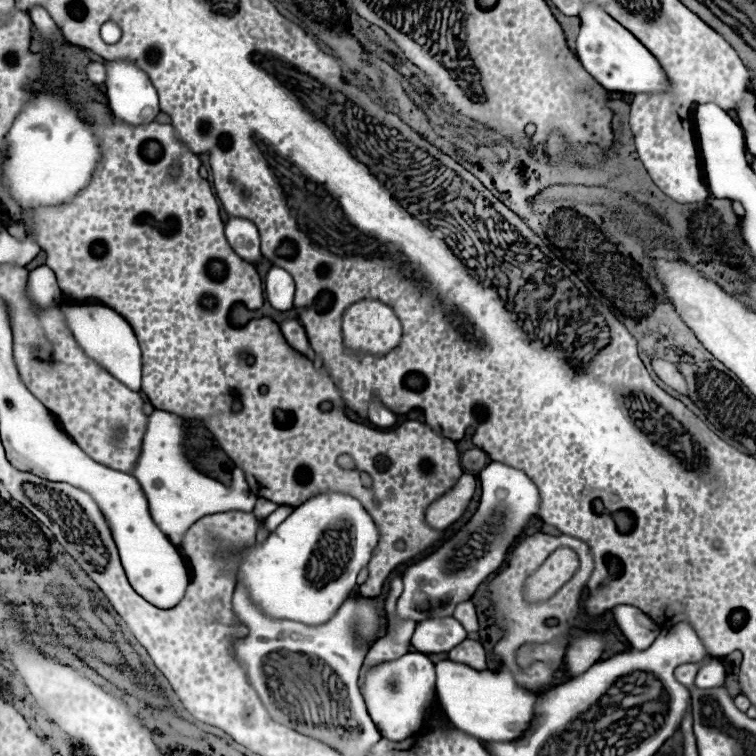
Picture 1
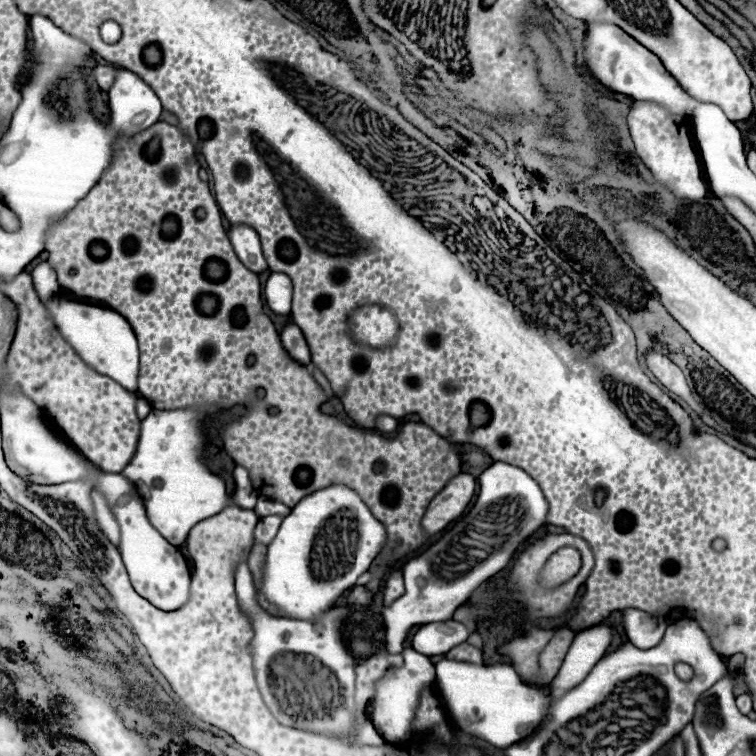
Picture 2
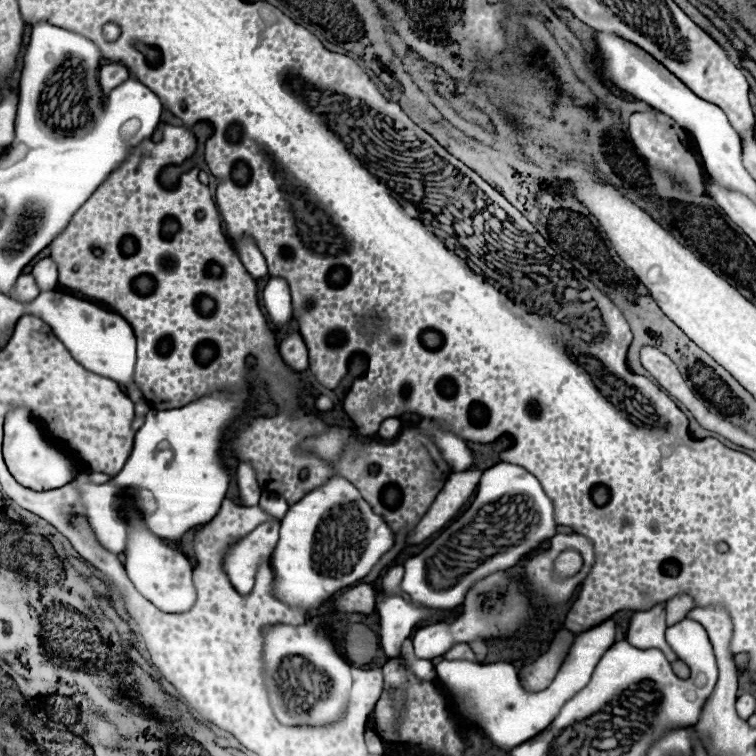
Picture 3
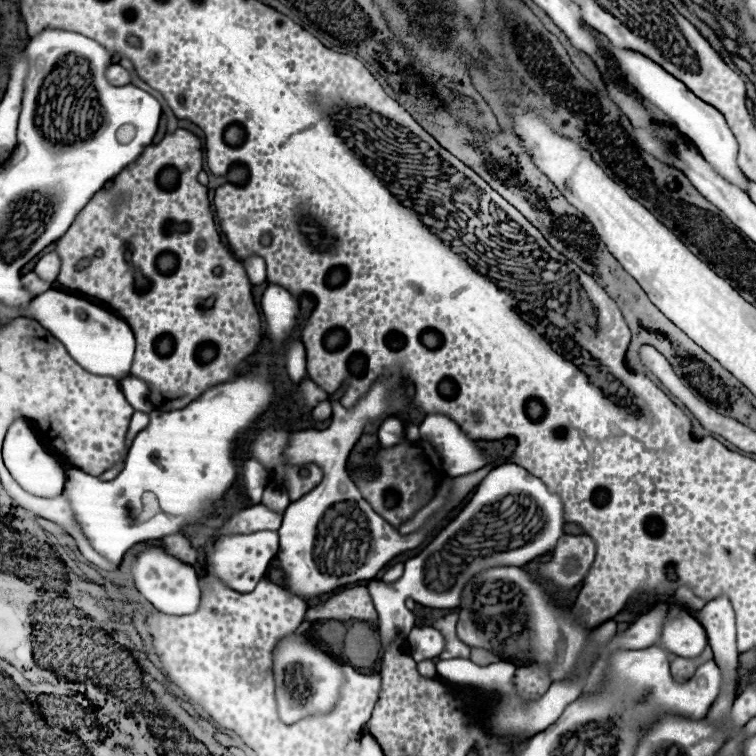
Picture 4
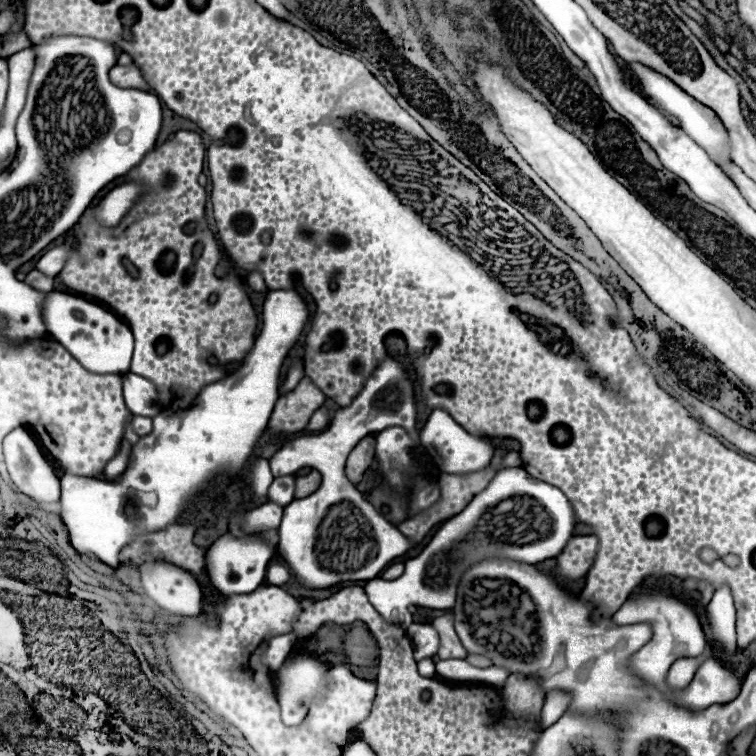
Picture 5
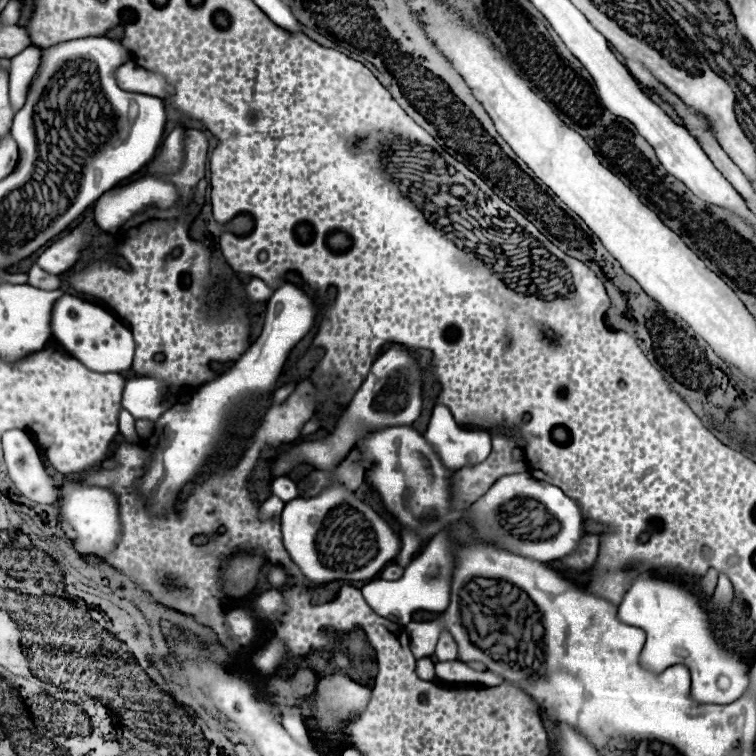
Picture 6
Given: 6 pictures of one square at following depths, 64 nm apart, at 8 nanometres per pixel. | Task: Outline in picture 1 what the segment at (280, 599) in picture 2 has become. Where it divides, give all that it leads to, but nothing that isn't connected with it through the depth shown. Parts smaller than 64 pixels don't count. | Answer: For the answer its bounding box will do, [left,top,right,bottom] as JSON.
[236,492,378,624]

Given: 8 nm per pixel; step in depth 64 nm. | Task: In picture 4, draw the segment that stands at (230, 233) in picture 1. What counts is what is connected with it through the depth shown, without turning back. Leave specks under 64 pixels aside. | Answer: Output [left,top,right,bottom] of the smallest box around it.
[244,256,266,286]

